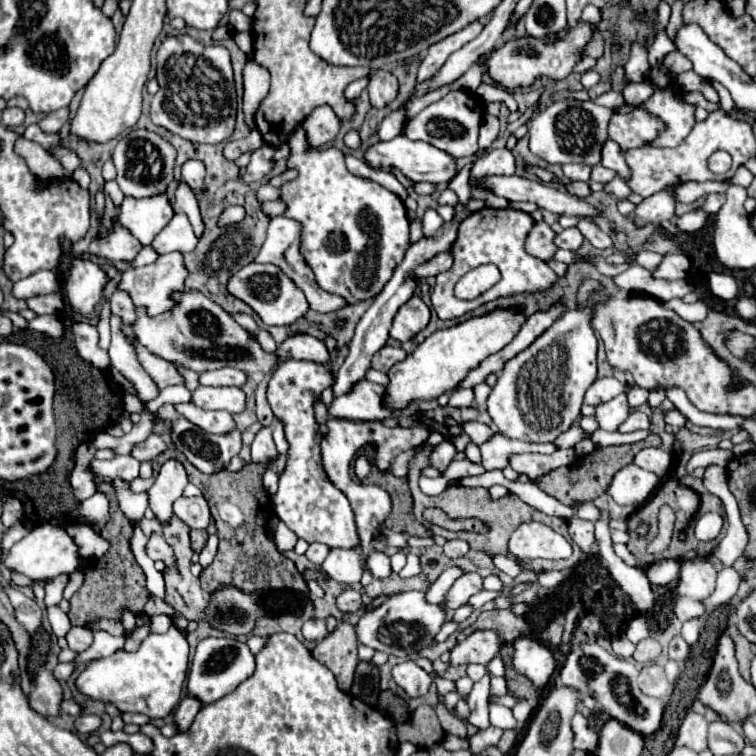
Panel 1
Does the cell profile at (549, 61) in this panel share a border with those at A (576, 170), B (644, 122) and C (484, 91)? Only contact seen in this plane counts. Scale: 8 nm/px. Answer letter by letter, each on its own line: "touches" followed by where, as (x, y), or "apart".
A: apart
B: apart
C: touches (499, 85)

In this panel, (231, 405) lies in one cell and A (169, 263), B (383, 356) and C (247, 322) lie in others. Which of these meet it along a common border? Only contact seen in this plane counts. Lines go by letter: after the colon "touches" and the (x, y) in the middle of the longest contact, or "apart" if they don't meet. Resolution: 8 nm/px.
A: apart
B: apart
C: apart

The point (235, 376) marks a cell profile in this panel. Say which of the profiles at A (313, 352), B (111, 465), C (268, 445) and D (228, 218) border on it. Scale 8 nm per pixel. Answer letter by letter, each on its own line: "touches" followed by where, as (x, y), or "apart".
A: apart
B: apart
C: apart
D: apart

